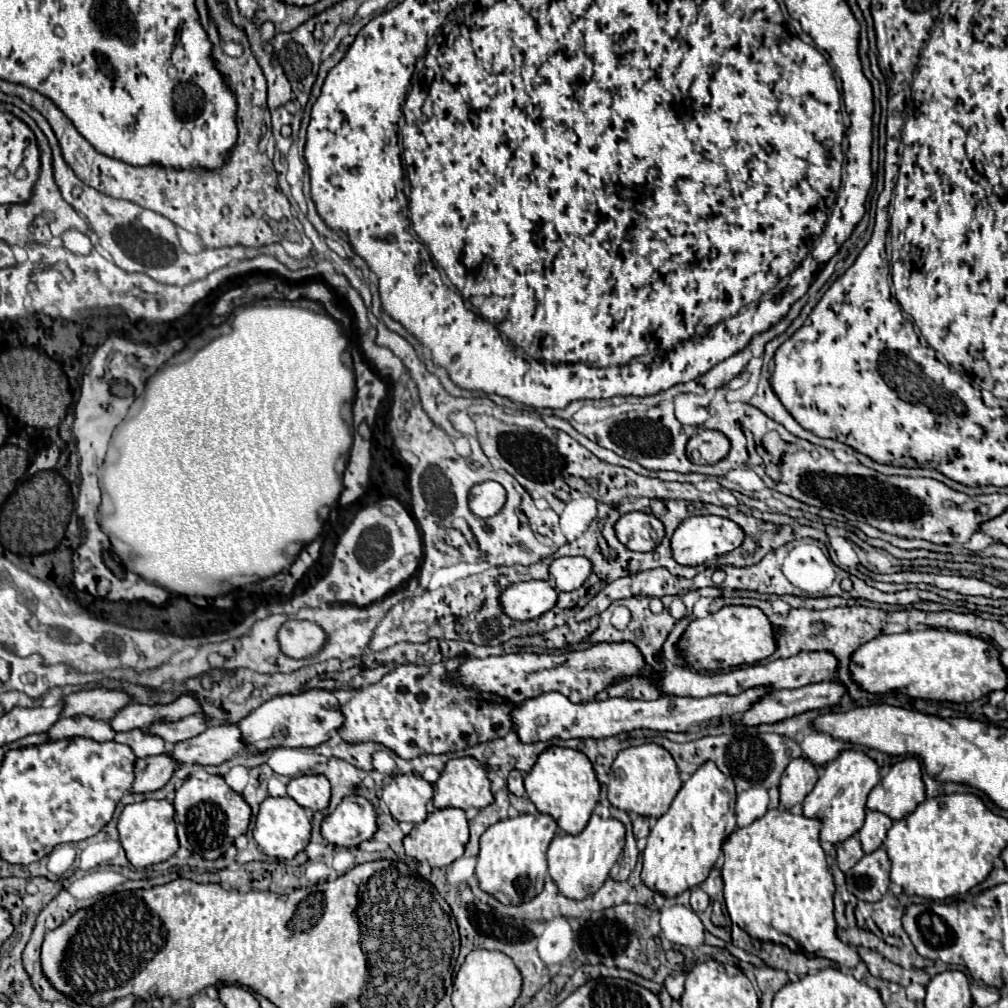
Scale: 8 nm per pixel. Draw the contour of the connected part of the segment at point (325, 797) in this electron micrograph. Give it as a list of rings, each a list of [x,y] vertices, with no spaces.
[[[298,776],[288,784],[288,796],[296,800],[298,806],[310,808],[314,812],[326,810],[330,802],[330,782],[318,776]]]

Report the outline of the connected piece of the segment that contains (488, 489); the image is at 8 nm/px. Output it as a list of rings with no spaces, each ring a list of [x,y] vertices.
[[[490,480],[476,484],[470,490],[470,510],[480,518],[494,516],[506,502],[506,490],[502,484]]]

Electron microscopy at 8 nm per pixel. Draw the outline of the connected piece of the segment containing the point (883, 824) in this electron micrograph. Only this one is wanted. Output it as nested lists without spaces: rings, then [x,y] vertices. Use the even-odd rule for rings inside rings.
[[[868,812],[866,814],[864,826],[858,832],[866,854],[870,854],[872,850],[878,850],[884,844],[884,838],[886,838],[886,832],[890,830],[890,826],[892,826],[892,820],[886,814],[882,814],[882,812]]]

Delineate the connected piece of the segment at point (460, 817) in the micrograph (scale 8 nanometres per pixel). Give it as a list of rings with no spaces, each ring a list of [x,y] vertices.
[[[442,808],[428,814],[428,818],[422,824],[416,824],[412,832],[404,838],[406,856],[416,858],[418,862],[428,862],[432,868],[446,868],[454,860],[458,860],[464,854],[468,842],[468,824],[464,810],[458,808]]]

